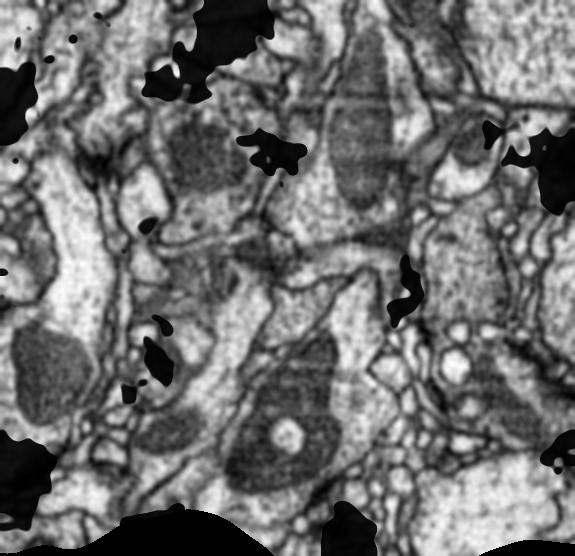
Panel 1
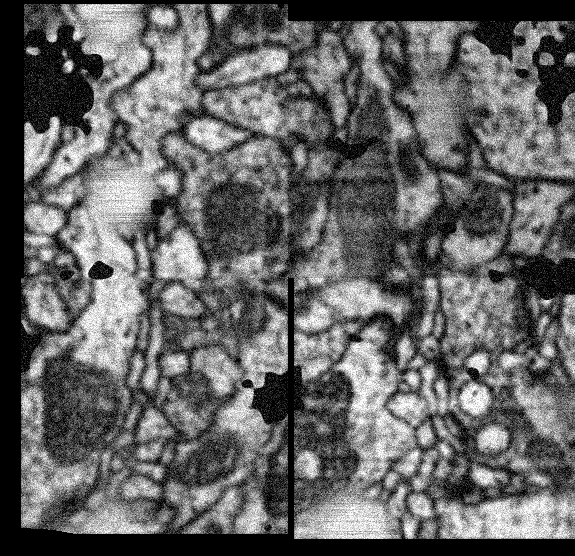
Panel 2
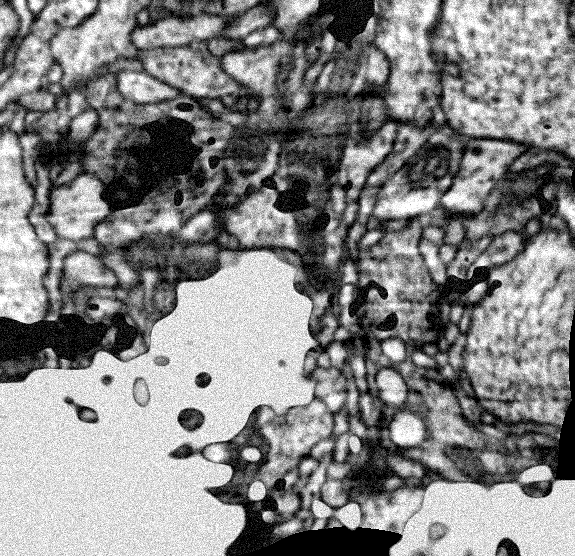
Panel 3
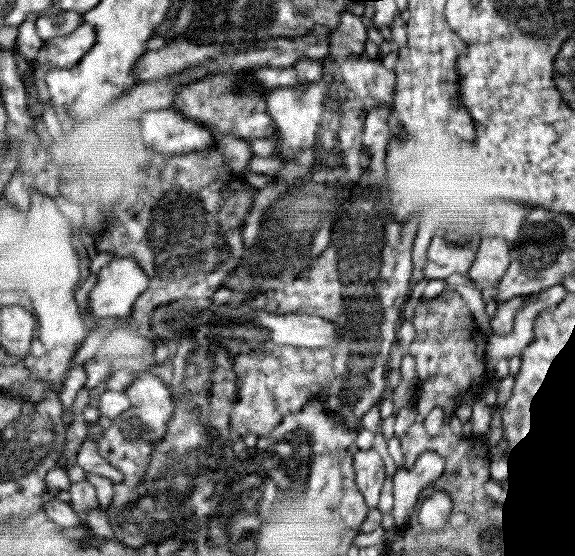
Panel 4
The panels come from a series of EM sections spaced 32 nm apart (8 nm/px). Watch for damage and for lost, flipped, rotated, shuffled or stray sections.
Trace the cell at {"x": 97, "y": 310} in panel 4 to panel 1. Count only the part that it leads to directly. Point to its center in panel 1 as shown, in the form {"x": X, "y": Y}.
{"x": 143, "y": 205}

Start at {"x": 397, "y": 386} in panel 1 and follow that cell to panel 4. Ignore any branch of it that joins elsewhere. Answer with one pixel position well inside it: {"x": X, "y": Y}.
{"x": 370, "y": 474}

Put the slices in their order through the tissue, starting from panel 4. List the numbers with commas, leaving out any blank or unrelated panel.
4, 3, 2, 1

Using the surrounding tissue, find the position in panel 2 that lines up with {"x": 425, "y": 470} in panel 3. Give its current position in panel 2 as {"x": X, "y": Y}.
{"x": 510, "y": 479}

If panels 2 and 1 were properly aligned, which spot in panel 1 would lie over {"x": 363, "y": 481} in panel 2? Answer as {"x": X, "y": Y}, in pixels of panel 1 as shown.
{"x": 347, "y": 457}

